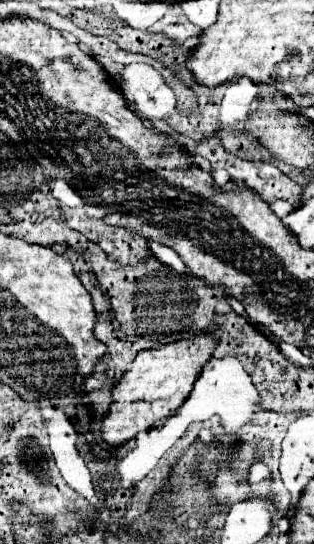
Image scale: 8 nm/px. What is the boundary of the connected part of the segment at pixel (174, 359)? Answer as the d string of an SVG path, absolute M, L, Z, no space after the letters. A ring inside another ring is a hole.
M199 334L189 340L171 342L159 350L141 350L127 374L111 388L111 406L101 422L103 440L109 446L121 446L143 430L157 428L161 420L175 414L175 410L187 400L201 368L213 356L217 338L213 334Z

